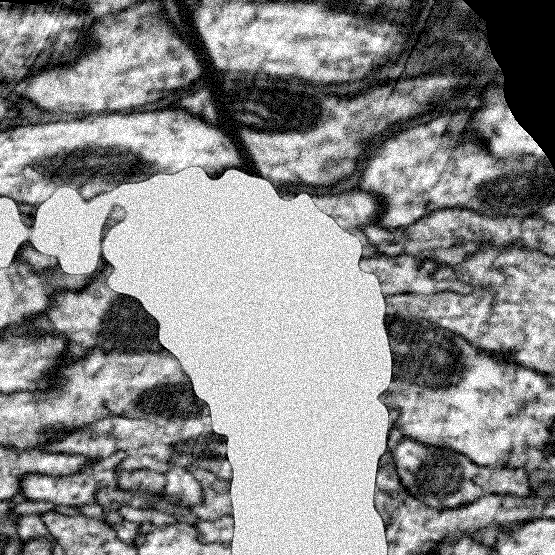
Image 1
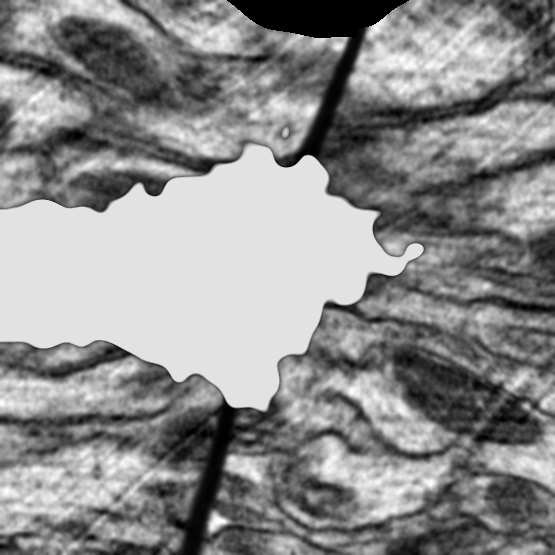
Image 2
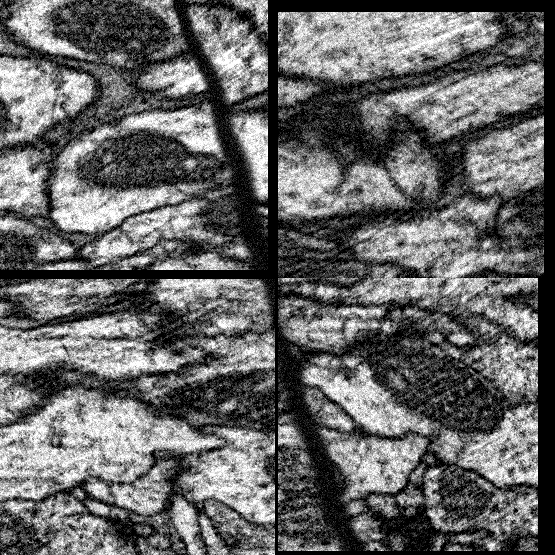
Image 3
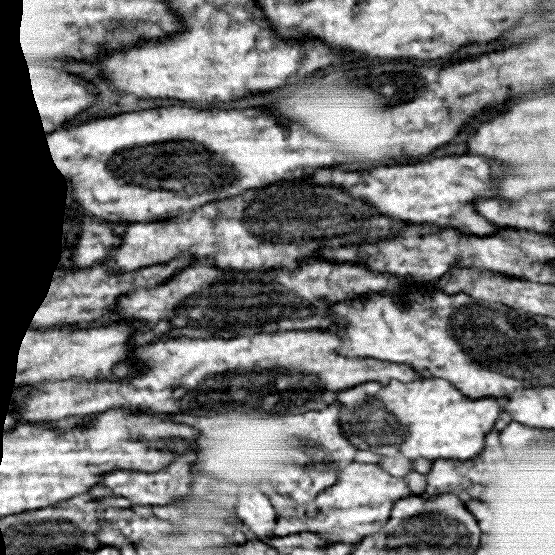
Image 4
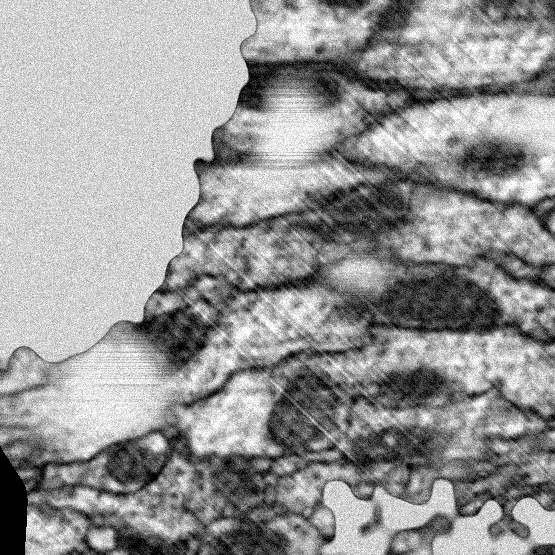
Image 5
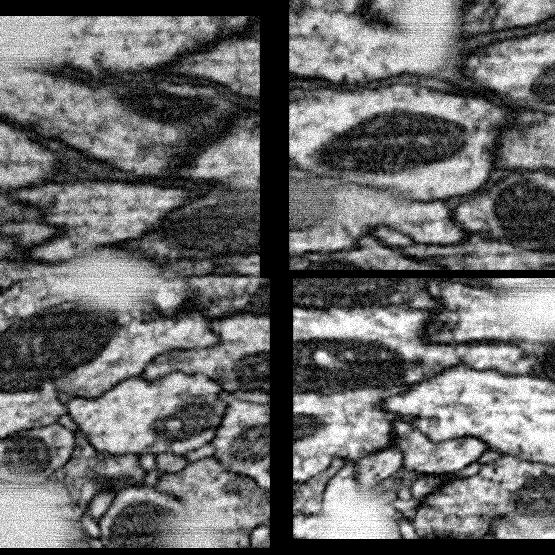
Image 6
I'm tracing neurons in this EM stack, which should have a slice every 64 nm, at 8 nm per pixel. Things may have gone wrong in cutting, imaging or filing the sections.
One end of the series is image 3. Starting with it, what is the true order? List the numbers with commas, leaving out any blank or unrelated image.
3, 2, 6, 4, 1, 5

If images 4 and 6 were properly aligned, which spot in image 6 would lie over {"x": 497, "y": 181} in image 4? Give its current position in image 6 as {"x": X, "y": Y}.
{"x": 52, "y": 203}

